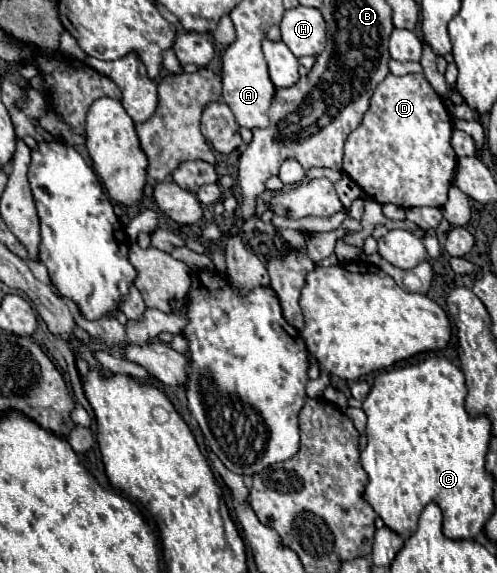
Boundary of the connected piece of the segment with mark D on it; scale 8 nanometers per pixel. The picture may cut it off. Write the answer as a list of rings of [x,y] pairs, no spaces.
[[[390,73],[378,83],[370,99],[370,109],[358,129],[348,135],[342,169],[380,205],[394,203],[404,209],[442,207],[456,169],[450,135],[452,117],[424,75],[410,73],[396,77]]]

